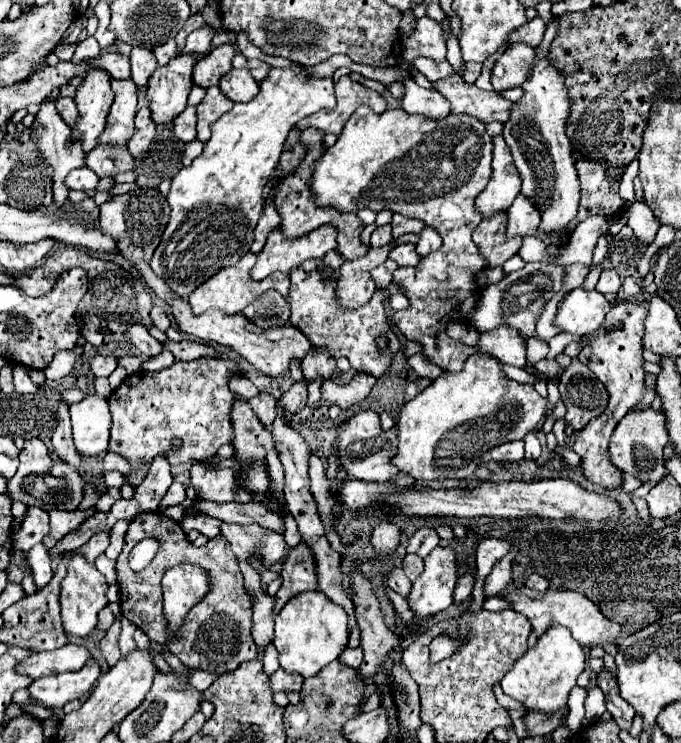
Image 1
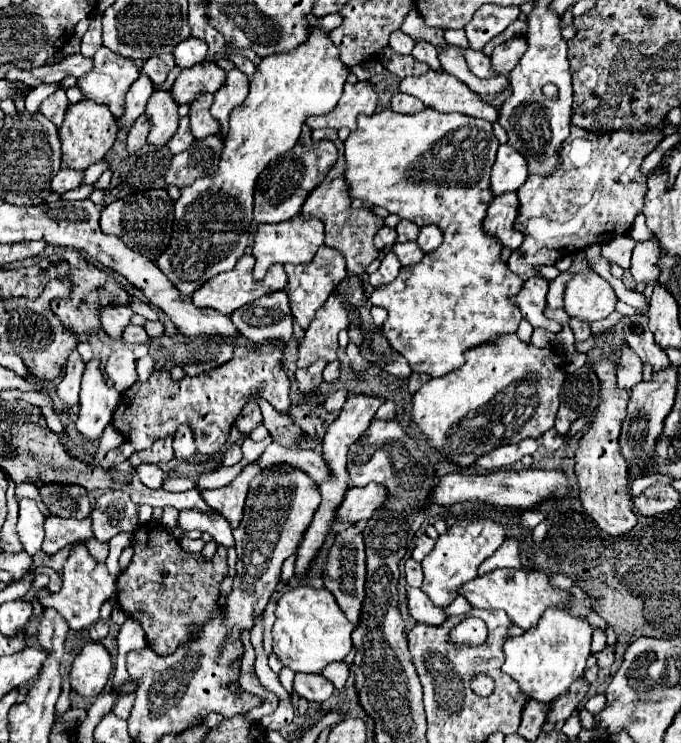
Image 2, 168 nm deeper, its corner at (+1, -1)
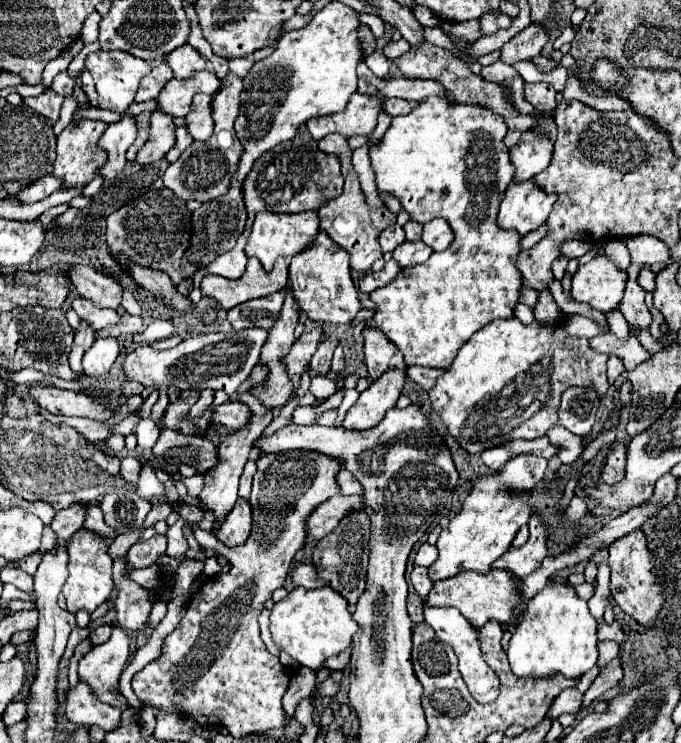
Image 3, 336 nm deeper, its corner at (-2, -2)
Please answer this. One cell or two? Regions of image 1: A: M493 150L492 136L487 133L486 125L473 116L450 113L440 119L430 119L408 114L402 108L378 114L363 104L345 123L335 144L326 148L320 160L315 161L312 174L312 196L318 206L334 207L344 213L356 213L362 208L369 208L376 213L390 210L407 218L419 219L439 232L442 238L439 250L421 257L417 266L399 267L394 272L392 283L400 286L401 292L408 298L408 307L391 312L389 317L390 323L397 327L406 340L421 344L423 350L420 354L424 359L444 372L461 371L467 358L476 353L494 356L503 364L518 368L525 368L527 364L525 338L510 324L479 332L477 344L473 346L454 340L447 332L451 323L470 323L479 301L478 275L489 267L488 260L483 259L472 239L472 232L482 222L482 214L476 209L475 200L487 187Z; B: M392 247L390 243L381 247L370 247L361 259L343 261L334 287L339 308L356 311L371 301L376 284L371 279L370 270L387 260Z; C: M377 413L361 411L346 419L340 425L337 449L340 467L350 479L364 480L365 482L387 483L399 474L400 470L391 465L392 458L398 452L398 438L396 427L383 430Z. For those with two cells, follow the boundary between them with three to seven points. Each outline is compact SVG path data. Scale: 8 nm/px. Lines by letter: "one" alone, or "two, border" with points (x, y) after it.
A: one
B: one
C: one

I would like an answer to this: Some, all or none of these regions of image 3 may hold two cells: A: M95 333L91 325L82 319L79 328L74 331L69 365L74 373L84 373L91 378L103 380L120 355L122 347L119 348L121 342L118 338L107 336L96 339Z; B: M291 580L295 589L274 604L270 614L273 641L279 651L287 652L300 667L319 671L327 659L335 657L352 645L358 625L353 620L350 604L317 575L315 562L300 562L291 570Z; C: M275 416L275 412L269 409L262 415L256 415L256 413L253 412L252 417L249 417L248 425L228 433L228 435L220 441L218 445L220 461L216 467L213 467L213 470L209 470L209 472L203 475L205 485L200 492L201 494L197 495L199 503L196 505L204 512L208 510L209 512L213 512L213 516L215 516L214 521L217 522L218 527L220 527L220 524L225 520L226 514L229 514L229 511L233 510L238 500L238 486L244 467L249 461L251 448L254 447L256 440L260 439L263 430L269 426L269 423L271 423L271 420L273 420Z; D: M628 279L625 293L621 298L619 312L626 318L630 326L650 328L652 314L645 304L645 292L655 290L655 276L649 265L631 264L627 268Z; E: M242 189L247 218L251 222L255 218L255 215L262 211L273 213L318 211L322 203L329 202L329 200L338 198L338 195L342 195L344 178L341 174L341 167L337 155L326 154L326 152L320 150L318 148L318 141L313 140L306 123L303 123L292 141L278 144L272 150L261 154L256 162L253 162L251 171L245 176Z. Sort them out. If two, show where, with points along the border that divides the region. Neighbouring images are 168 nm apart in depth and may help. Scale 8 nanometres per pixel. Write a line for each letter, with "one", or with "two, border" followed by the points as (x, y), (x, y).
A: two, border (96, 339), (82, 355), (82, 372)
B: two, border (326, 585), (314, 588), (302, 587), (300, 585), (295, 587)
C: one
D: two, border (644, 265), (638, 273), (637, 280), (645, 291)
E: one

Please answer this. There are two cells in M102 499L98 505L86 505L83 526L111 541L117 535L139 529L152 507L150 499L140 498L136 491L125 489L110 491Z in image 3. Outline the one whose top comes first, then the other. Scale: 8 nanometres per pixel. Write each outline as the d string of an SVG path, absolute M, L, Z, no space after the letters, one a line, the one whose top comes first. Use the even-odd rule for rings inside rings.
M116 489L103 495L100 504L105 525L117 535L128 534L143 525L152 507L150 499L143 499L136 491Z
M86 505L86 518L83 526L99 536L109 538L111 541L117 537L115 531L110 529L109 525L105 525L102 510L99 505Z

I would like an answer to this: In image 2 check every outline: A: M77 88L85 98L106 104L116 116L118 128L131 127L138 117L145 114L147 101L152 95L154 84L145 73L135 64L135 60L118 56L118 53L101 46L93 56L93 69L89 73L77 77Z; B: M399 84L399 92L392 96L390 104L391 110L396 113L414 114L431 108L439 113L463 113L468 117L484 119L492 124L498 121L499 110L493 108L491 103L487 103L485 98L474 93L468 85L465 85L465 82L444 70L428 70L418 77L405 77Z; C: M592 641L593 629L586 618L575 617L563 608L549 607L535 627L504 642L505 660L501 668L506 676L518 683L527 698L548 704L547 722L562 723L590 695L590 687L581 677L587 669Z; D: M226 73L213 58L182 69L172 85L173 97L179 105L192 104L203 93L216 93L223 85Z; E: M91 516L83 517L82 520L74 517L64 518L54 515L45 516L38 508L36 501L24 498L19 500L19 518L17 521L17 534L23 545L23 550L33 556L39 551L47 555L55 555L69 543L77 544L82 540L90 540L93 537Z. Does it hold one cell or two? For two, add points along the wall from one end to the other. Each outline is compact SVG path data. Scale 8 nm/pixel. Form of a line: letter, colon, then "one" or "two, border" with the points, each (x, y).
A: two, border (139, 69), (138, 75), (125, 93), (122, 114), (118, 120)
B: two, border (399, 92), (415, 96), (427, 107)
C: two, border (580, 677), (566, 694), (558, 696), (548, 704)
D: one
E: two, border (46, 516), (42, 526), (44, 537), (40, 546), (41, 549)

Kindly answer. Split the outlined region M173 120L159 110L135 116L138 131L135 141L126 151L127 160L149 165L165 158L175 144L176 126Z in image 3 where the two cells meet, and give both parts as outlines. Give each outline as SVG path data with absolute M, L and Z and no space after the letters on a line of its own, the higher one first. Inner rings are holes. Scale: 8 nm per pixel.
M154 110L150 116L150 132L145 145L137 151L137 164L149 165L165 158L175 144L176 126L173 118Z
M141 112L138 116L135 116L135 122L138 128L135 141L126 151L126 157L129 162L135 161L137 151L147 142L150 132L150 116L152 112Z

